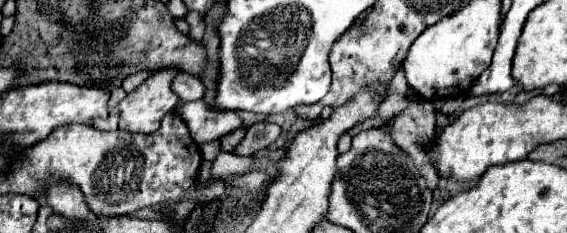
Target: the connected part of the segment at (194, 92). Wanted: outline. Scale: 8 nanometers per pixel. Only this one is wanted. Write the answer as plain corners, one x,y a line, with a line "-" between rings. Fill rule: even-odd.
179,72
179,76
173,80
173,92
181,98
181,102
191,102
199,100
205,96
205,84
187,72

